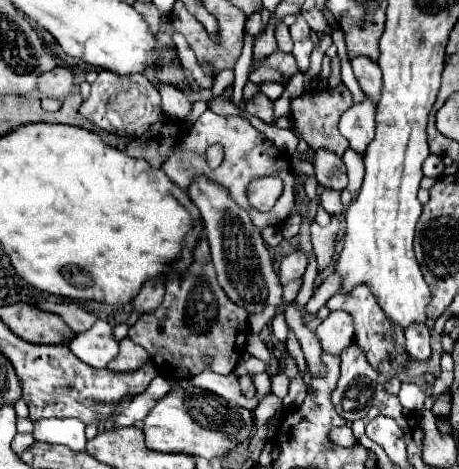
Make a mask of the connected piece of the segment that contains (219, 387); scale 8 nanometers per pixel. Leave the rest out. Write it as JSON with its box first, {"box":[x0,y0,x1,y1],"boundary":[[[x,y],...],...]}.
{"box":[177,371,258,409],"boundary":[[[204,371],[192,379],[187,381],[177,381],[177,385],[183,389],[191,385],[196,385],[200,389],[206,389],[206,391],[212,391],[220,397],[226,397],[234,403],[238,403],[240,407],[246,407],[246,409],[254,409],[258,405],[258,399],[246,399],[240,395],[240,389],[238,389],[238,381],[236,381],[236,373],[228,373],[228,375],[218,375],[218,373],[212,373],[212,371]]]}

